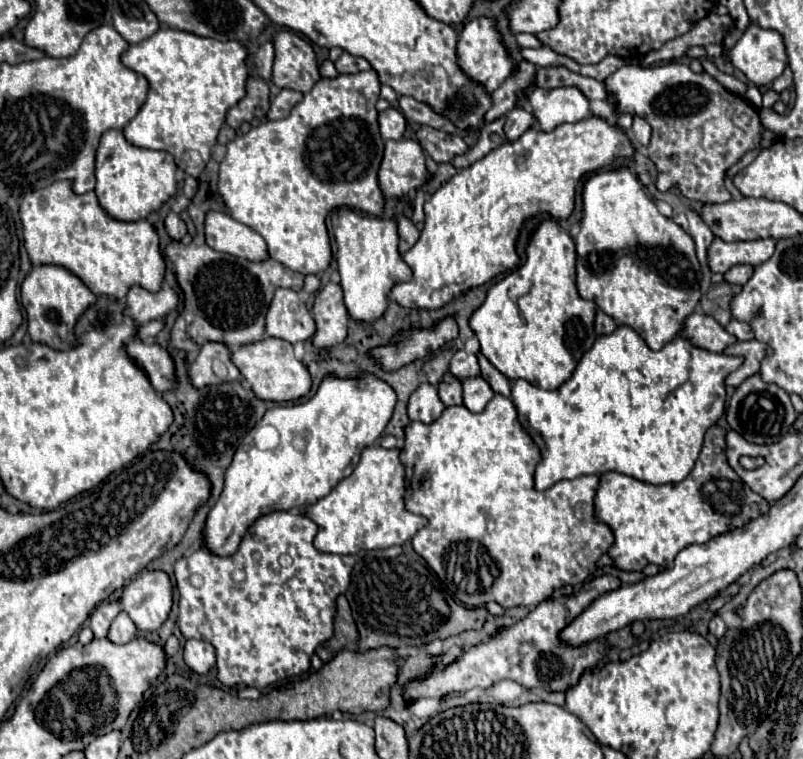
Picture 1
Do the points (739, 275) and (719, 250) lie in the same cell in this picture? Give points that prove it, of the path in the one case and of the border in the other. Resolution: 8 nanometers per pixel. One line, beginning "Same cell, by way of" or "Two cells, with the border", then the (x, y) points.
Two cells, with the border (724, 274), (727, 273), (727, 271), (729, 271), (729, 269), (731, 269), (731, 267), (734, 267), (735, 265), (749, 264), (752, 265), (754, 268)

